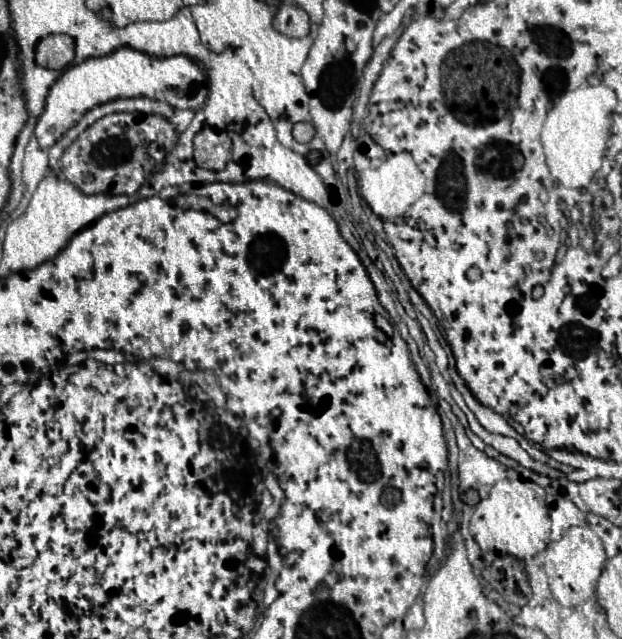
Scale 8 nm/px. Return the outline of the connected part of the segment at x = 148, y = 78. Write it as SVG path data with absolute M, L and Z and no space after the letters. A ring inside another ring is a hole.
M120 48L110 56L88 58L82 64L64 70L64 74L54 82L54 86L46 96L46 108L36 122L34 136L42 148L50 148L68 128L72 128L80 120L80 116L84 116L96 104L104 104L108 100L118 100L118 98L134 98L134 96L162 100L168 102L172 108L196 110L206 102L208 82L204 70L186 56L154 58L138 50ZM172 88L180 88L182 94L174 96Z

